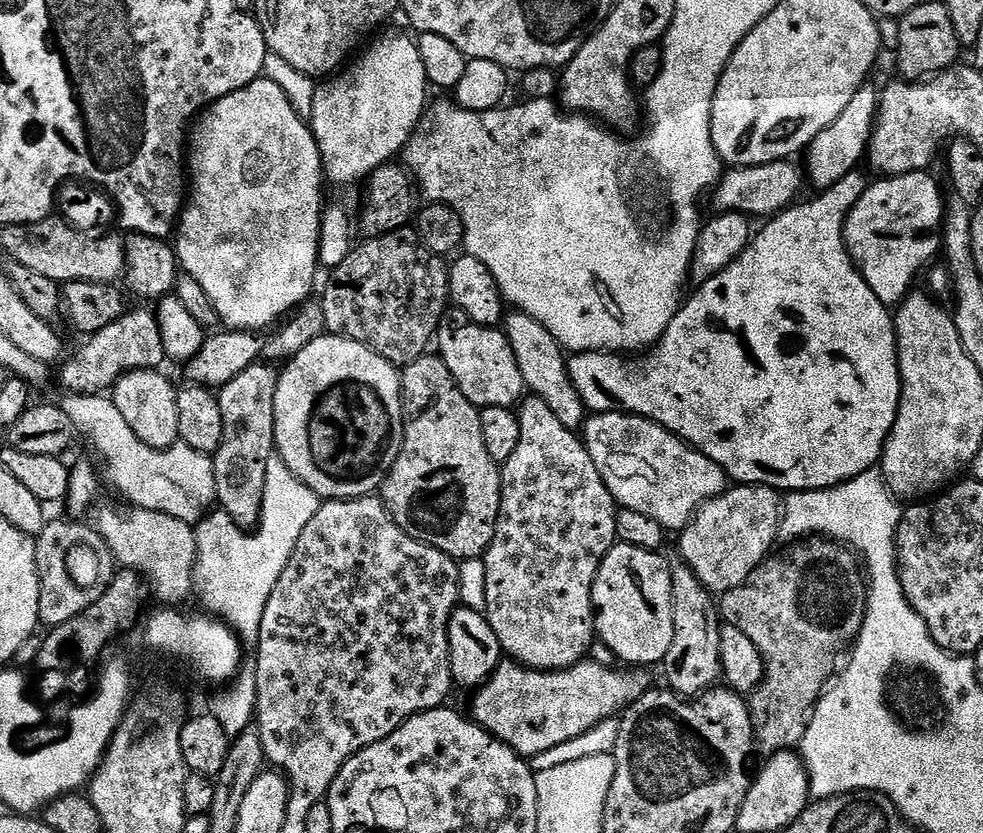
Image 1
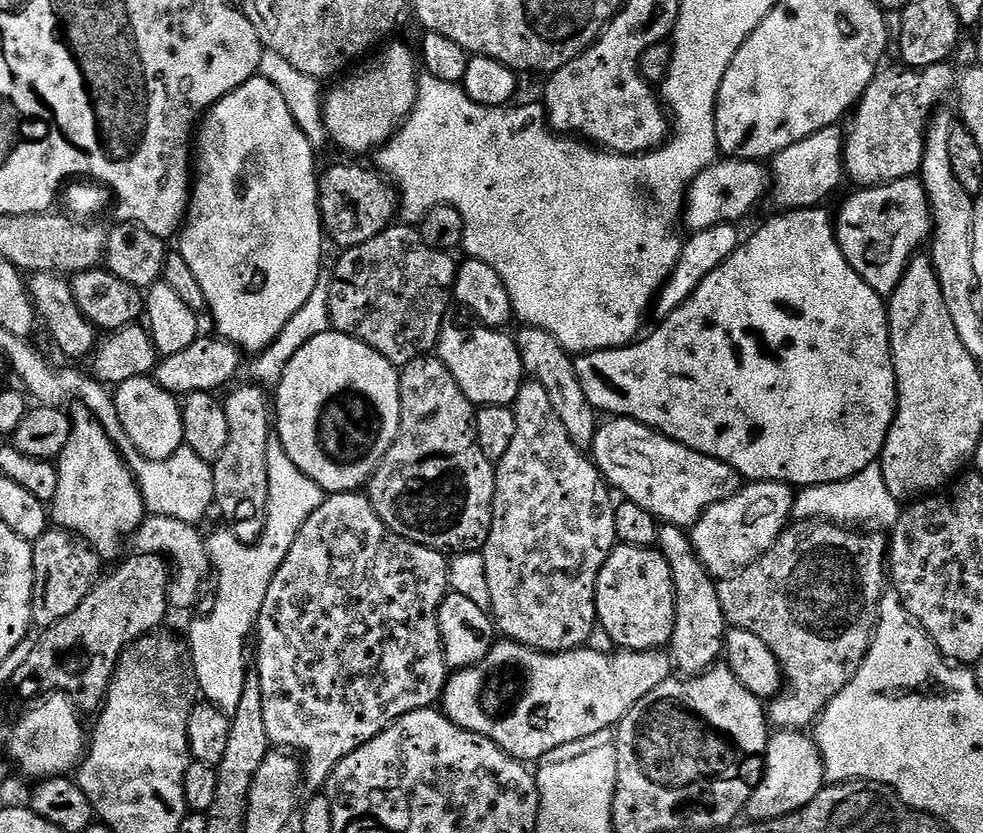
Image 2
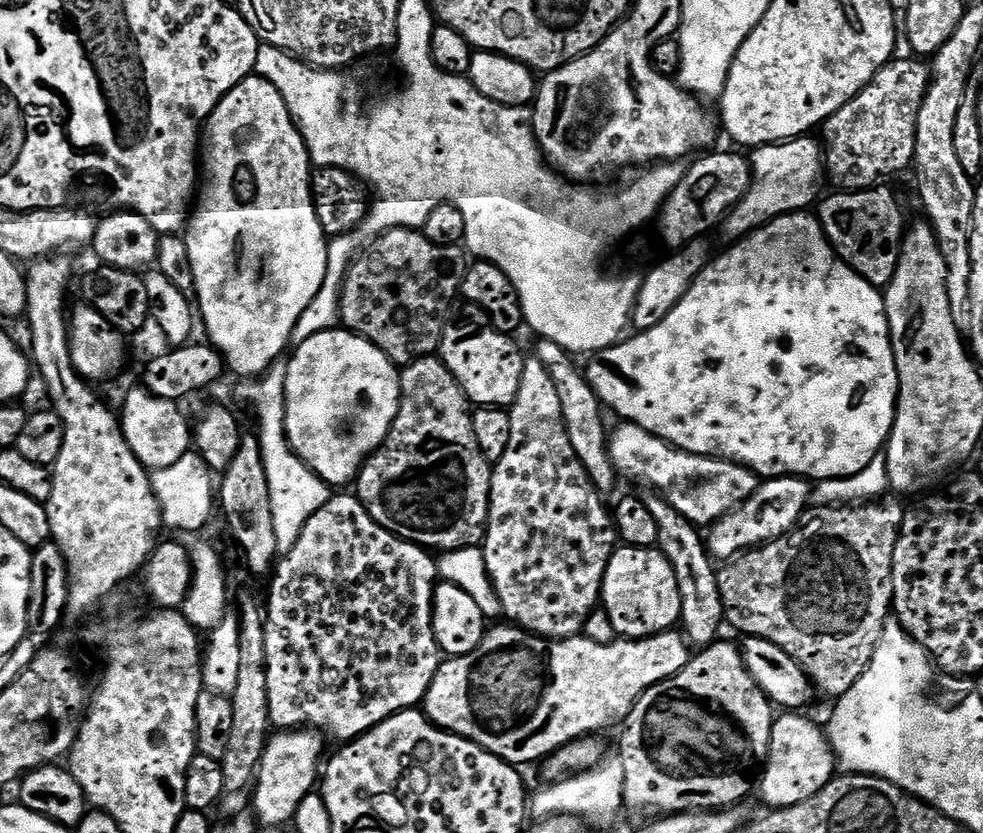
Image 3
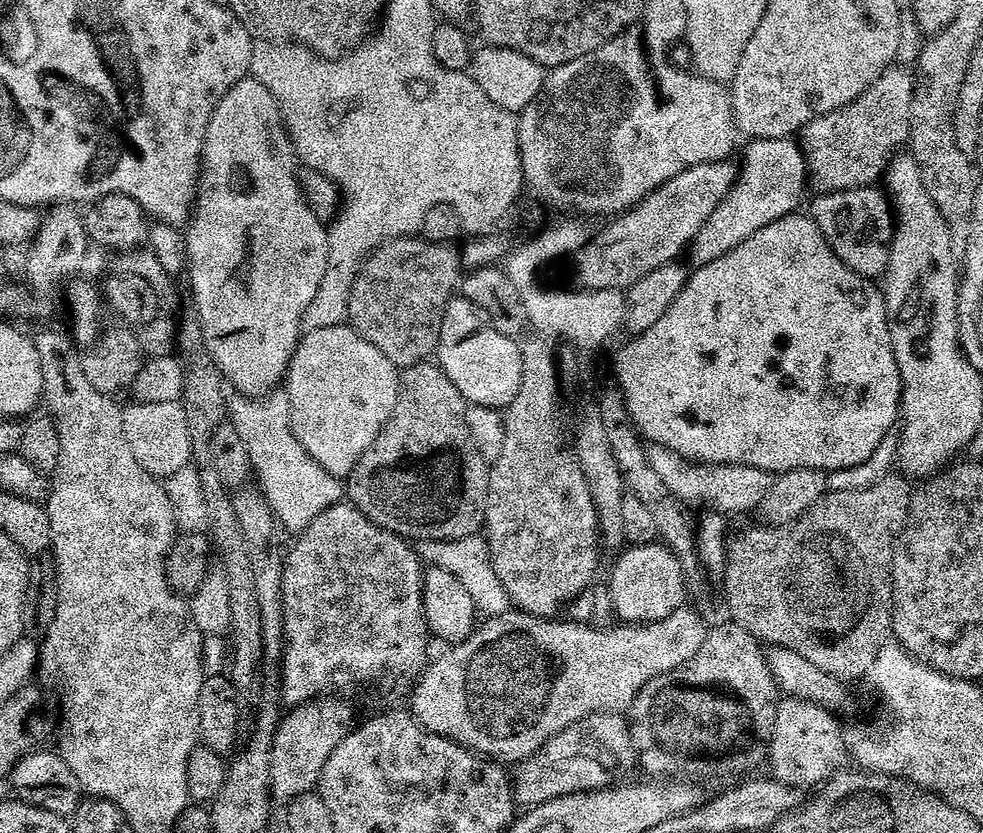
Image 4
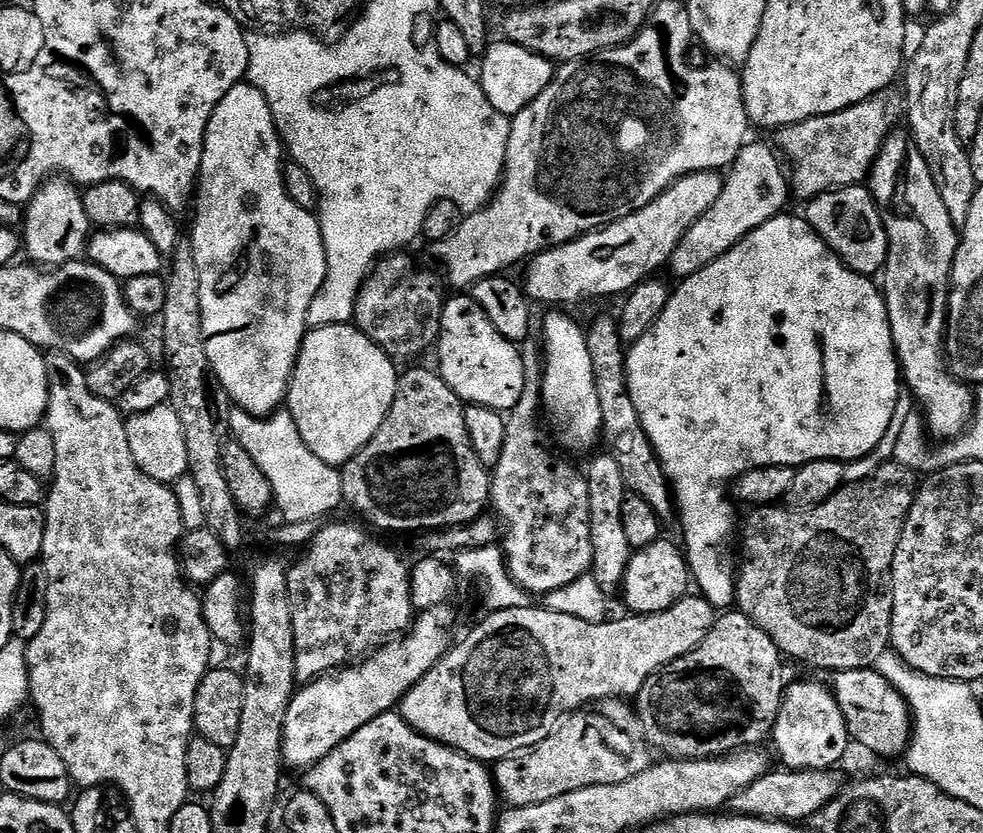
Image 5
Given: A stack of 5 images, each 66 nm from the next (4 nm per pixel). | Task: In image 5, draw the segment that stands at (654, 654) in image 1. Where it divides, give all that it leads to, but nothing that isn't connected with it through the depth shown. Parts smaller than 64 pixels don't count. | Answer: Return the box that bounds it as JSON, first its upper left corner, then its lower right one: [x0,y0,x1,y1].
[622,538,690,616]

